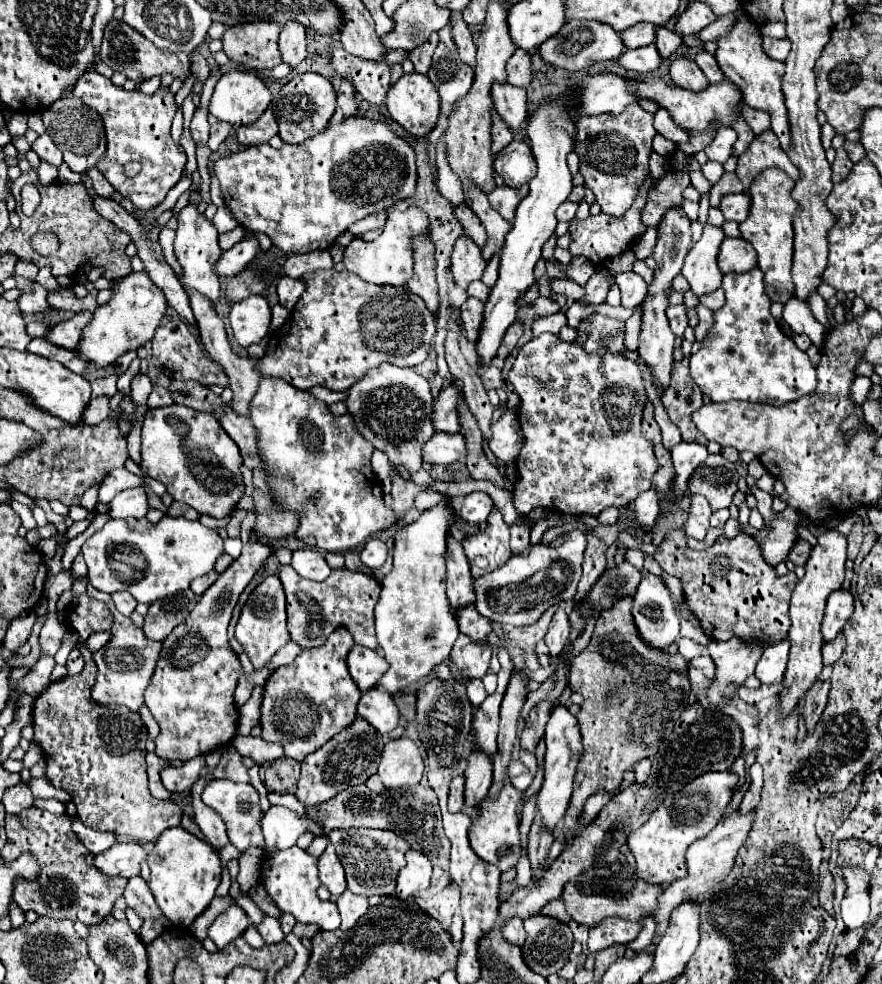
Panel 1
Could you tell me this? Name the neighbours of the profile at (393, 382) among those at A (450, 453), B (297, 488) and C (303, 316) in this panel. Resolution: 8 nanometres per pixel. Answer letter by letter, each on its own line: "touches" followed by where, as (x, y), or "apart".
A: touches (425, 444)
B: touches (359, 432)
C: touches (377, 366)

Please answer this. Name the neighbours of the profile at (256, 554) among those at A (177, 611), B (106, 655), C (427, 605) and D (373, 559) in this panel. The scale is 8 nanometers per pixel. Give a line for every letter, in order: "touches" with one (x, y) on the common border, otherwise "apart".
A: touches (184, 621)
B: touches (152, 673)
C: apart
D: apart

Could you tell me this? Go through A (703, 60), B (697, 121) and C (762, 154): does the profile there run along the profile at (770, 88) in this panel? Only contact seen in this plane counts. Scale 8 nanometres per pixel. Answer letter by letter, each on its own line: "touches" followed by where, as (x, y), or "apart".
A: touches (719, 67)
B: touches (738, 88)
C: touches (778, 139)

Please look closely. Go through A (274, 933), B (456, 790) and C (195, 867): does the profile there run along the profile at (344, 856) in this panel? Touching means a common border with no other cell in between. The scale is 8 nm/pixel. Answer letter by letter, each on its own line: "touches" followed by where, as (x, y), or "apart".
A: apart
B: apart
C: apart

